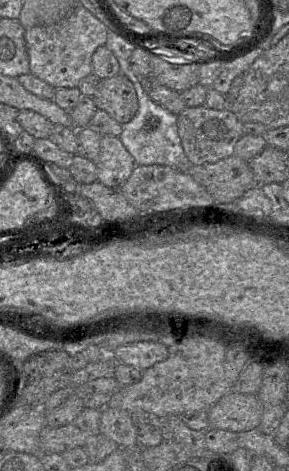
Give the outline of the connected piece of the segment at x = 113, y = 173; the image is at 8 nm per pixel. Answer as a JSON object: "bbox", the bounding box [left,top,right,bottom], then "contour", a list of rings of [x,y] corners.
{"bbox":[93,137,136,188],"contour":[[[101,137],[98,157],[93,161],[97,167],[97,181],[110,188],[120,188],[132,174],[136,163],[119,137]]]}

